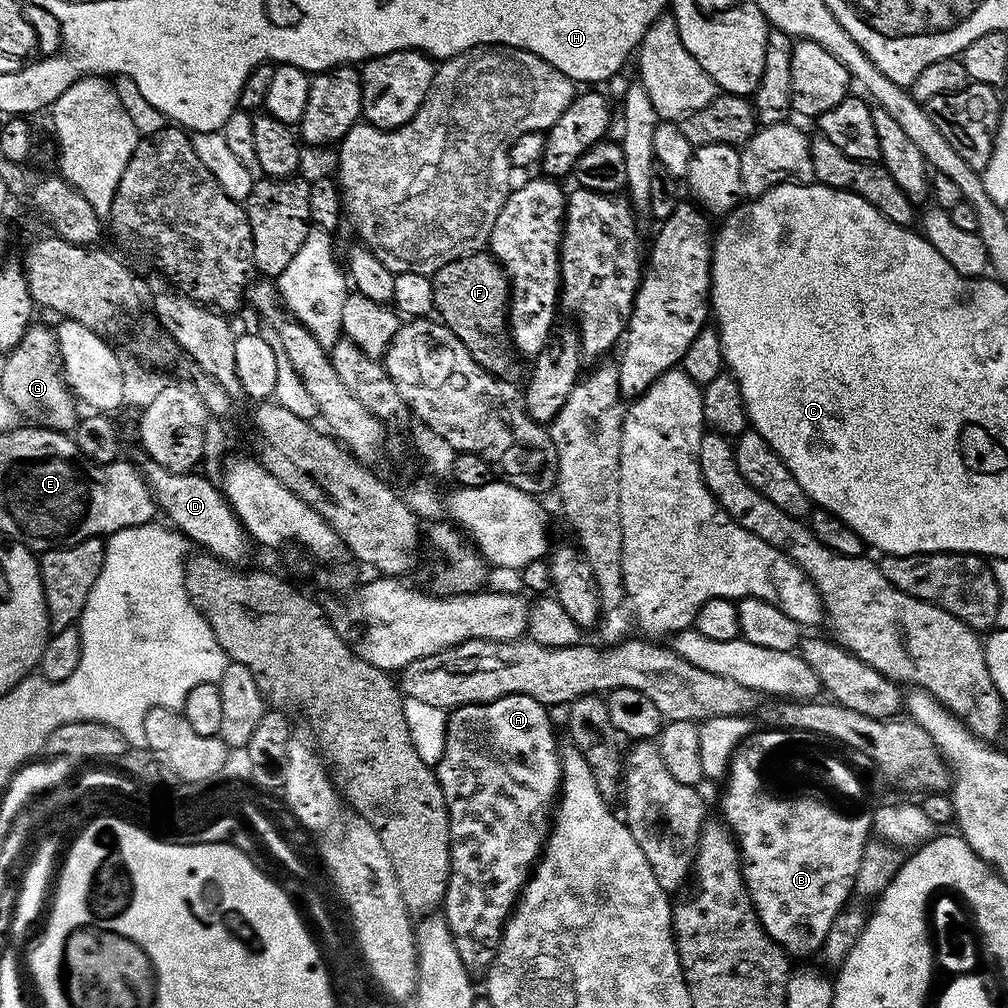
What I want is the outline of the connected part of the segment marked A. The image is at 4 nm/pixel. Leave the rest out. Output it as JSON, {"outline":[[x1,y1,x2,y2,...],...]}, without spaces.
{"outline":[[510,694,485,704,463,704,448,712,448,725,446,726,446,746,440,761,434,766,438,782,442,786,442,794,446,798,448,817,450,818,450,878,448,889,444,895,442,915,450,928,454,938,454,946,458,946,458,958,462,958,462,966,470,974,487,973,488,968,496,957,496,947,500,944,500,934,504,931,504,923,512,914,516,901,520,898,528,877,534,865,540,859,544,844,548,840,550,831,550,817,554,812,554,805,560,794,560,754,561,749,556,748,556,732,552,729,552,720,548,717,549,709,534,698,526,694]]}

